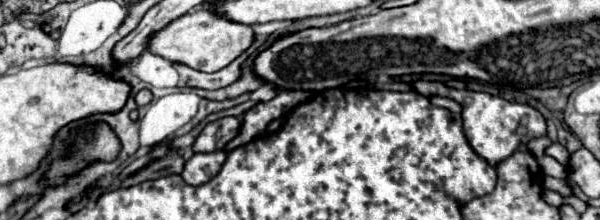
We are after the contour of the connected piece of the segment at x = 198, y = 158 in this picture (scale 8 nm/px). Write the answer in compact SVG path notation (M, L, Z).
M217 150L217 152L195 152L187 162L185 162L185 168L181 172L183 180L191 186L201 186L205 184L207 180L211 180L213 176L217 176L217 172L221 170L223 162L225 162L227 154L223 150Z

